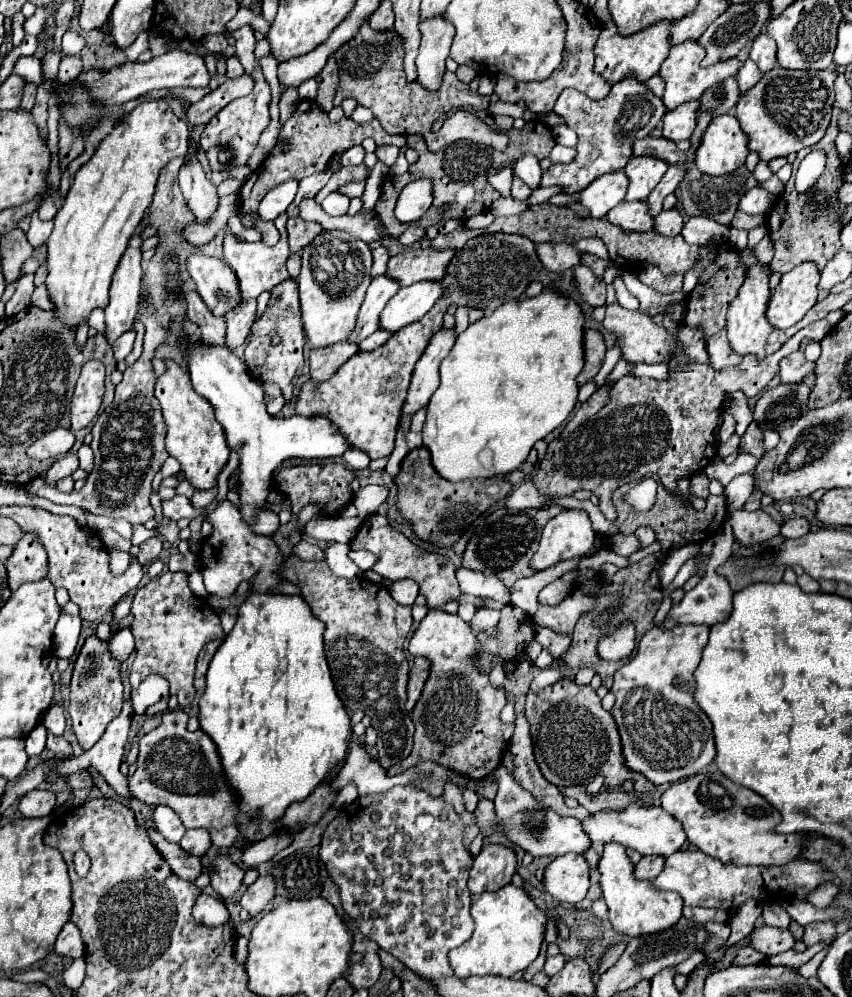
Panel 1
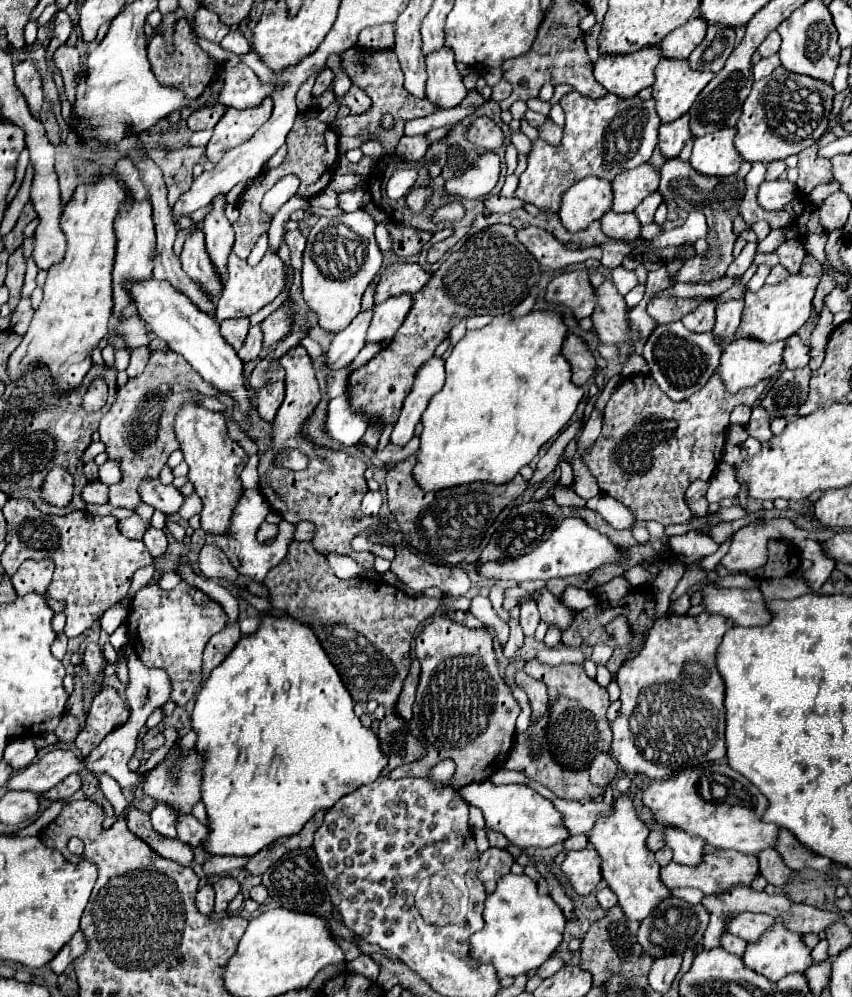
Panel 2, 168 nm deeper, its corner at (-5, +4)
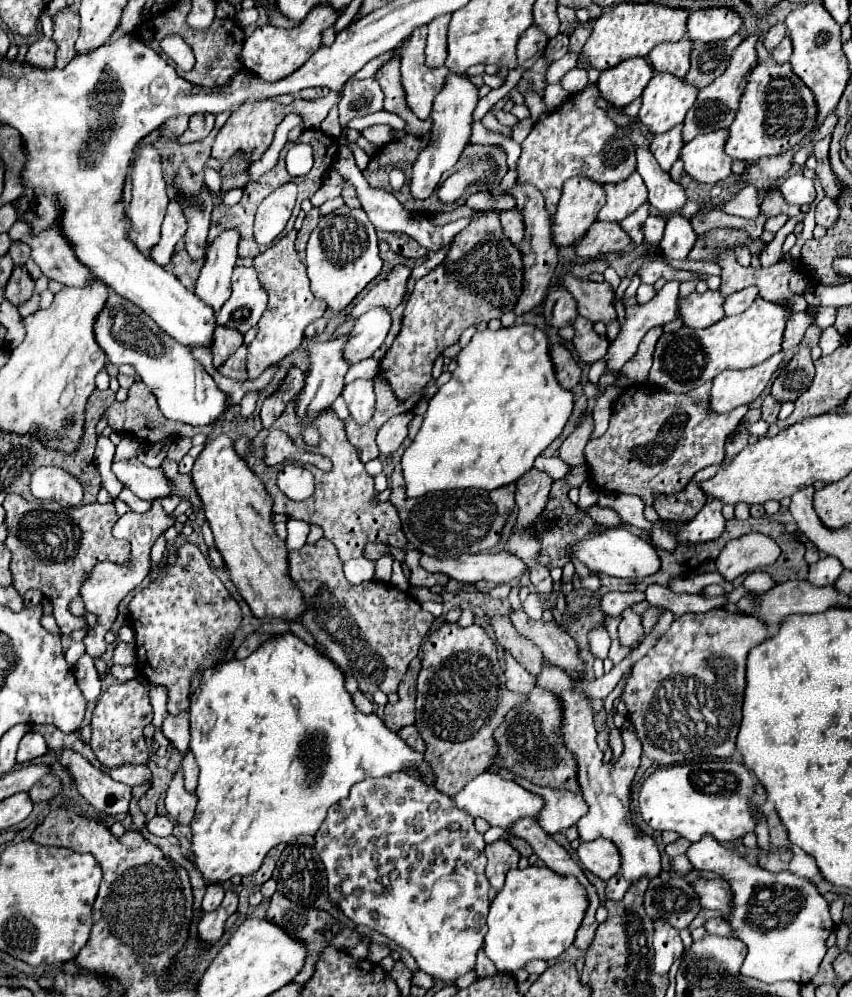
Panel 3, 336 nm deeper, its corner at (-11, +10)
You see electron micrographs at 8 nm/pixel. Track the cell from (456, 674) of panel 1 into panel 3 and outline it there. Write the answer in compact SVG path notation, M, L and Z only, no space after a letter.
M441 624L439 630L435 630L433 634L429 634L423 642L423 656L421 656L421 672L419 672L419 678L417 678L417 730L419 734L423 736L423 742L425 742L425 760L431 764L433 772L435 772L435 788L447 796L453 796L457 794L471 778L479 776L481 772L485 772L491 764L493 764L493 758L497 754L497 744L493 740L493 730L503 722L507 710L515 708L515 706L521 706L525 702L525 694L515 694L515 692L509 692L505 688L505 674L501 672L501 666L499 666L499 660L497 660L497 652L495 652L495 644L493 640L489 638L489 634L481 628L481 626L467 626L467 628L461 628L457 624Z

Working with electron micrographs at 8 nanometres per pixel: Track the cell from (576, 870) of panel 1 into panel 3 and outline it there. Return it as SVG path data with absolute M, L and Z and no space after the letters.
M597 838L593 842L583 842L577 850L577 856L583 868L591 870L595 876L603 880L609 880L621 868L621 854L611 840Z

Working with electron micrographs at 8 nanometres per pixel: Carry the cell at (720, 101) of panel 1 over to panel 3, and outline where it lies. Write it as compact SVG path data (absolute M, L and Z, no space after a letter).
M749 36L743 40L743 44L733 52L731 62L727 66L727 70L709 86L701 88L695 100L695 106L687 112L687 118L683 122L683 142L691 142L697 134L705 134L705 132L713 132L719 128L727 128L737 112L739 106L739 98L743 94L743 82L747 78L747 74L755 68L757 64L757 52L755 52L755 44L757 44L757 36Z

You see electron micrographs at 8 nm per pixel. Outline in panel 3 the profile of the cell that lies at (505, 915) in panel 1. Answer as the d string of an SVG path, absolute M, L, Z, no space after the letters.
M529 866L525 870L509 870L503 890L493 898L491 910L487 916L489 932L485 936L485 954L495 962L499 972L515 972L525 966L527 960L555 960L561 956L575 940L575 932L583 922L583 914L587 912L587 892L579 886L577 878L559 876L547 866Z

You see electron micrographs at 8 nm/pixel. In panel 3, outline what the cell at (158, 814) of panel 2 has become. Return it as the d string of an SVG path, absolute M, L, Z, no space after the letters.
M155 816L153 820L147 822L147 830L155 836L169 836L173 832L173 824L169 822L167 816Z

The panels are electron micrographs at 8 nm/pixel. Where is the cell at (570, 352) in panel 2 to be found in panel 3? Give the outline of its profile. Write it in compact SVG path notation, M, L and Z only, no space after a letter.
M557 342L551 346L551 362L555 366L555 374L559 378L559 384L565 390L571 390L573 386L579 384L579 380L581 380L579 362L571 356L571 352L563 344Z

